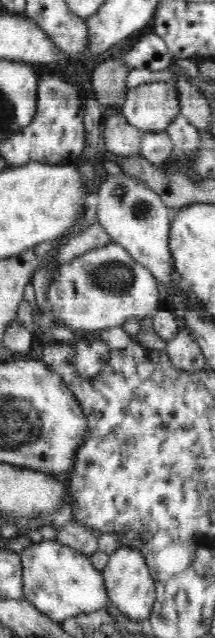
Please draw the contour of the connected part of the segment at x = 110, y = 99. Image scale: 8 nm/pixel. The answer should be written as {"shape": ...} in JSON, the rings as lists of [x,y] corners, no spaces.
{"shape":[[[114,56],[95,67],[93,91],[97,93],[97,102],[103,107],[104,120],[108,118],[105,113],[110,106],[123,107],[127,99],[126,81],[130,71],[122,56]]]}

